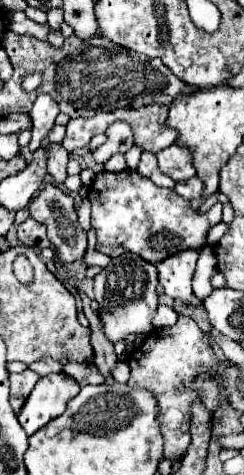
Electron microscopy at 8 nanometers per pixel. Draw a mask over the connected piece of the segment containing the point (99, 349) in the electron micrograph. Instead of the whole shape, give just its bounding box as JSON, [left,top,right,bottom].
[78,293,116,383]

